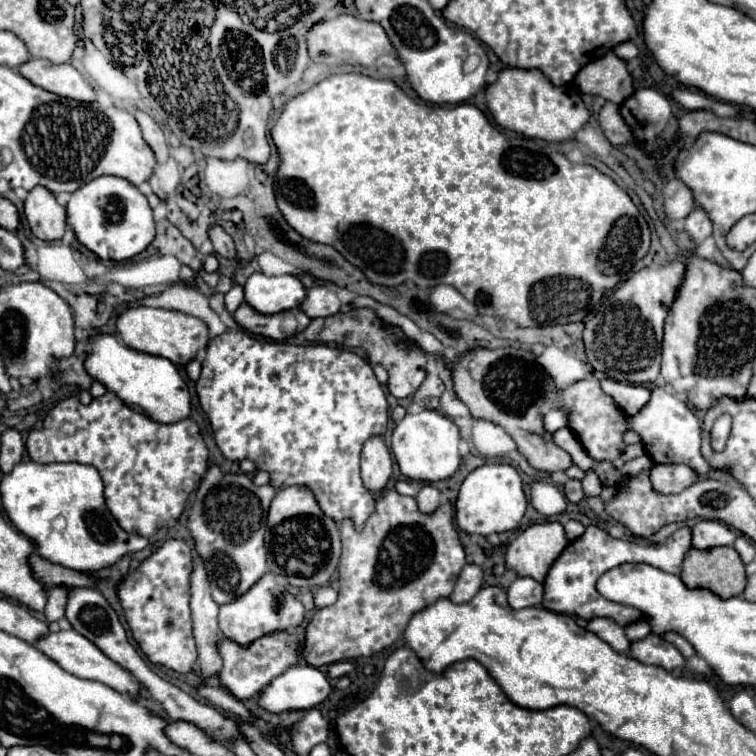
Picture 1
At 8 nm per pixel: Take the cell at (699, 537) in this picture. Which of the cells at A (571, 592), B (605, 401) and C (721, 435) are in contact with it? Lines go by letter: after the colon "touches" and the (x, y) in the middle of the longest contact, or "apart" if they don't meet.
A: touches (691, 535)
B: apart
C: apart

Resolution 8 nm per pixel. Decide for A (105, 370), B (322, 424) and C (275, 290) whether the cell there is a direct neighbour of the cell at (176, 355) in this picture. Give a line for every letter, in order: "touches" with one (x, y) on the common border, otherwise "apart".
A: touches (146, 352)
B: touches (206, 345)
C: apart

